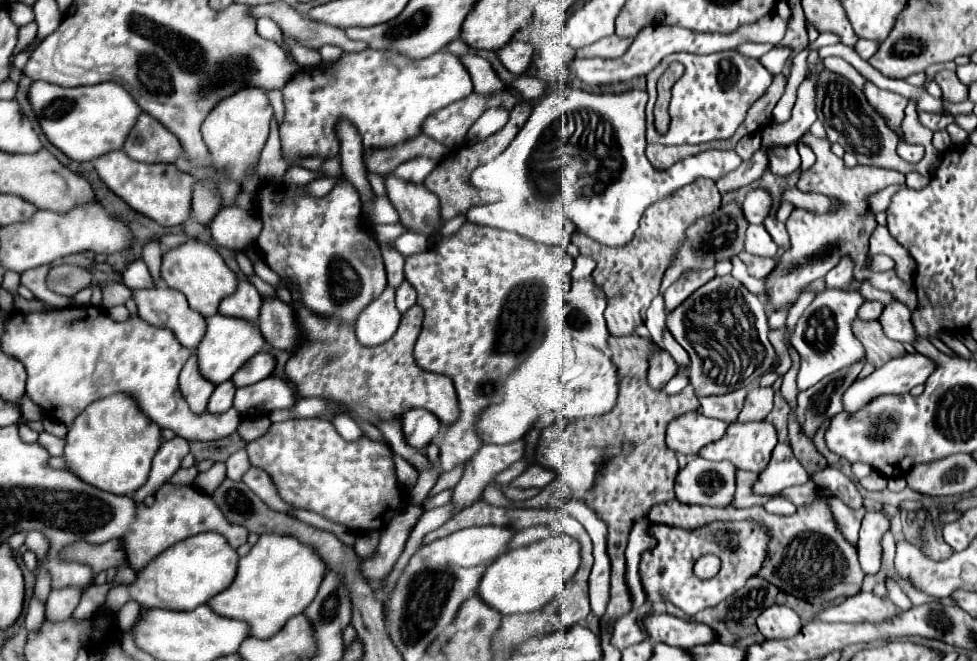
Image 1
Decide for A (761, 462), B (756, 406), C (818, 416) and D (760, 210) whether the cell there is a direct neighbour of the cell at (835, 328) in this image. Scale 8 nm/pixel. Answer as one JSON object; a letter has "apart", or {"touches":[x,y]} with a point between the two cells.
{"A":"apart","B":"apart","C":{"touches":[832,373]},"D":"apart"}

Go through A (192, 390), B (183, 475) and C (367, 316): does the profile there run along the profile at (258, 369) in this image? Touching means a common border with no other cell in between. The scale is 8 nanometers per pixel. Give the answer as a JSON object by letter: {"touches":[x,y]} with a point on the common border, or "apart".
{"A":"apart","B":"apart","C":"apart"}

